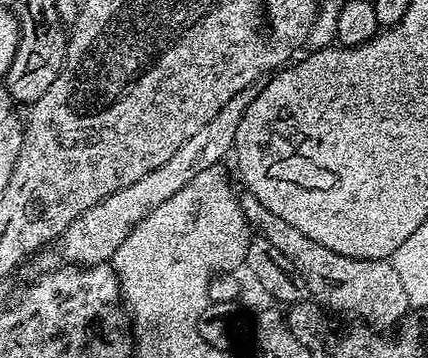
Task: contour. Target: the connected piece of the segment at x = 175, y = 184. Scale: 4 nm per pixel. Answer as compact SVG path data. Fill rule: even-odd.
M254 83L241 90L241 94L235 94L217 114L213 114L213 118L209 118L209 122L205 122L205 126L201 126L201 130L197 130L197 134L193 134L193 138L189 138L189 142L183 143L181 150L177 150L177 154L173 154L169 162L157 166L157 170L145 174L145 178L137 178L133 186L125 186L109 194L109 198L97 202L97 206L89 206L89 210L78 216L62 234L63 256L67 259L64 261L75 266L108 263L117 246L121 246L121 242L125 242L131 231L153 209L161 206L161 202L173 198L177 190L185 190L185 186L189 186L189 182L193 182L193 178L197 178L201 170L222 165L222 160L232 155L237 138L237 126L245 110L249 110L249 102L257 98L259 89L260 85Z

